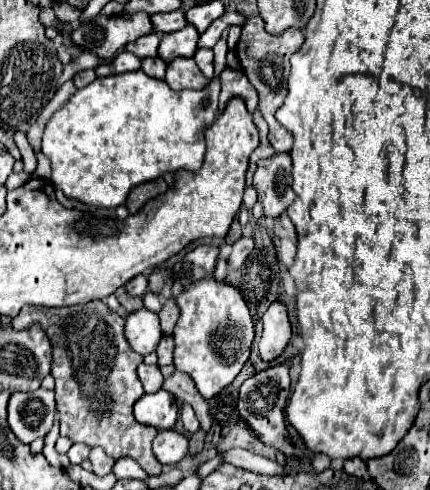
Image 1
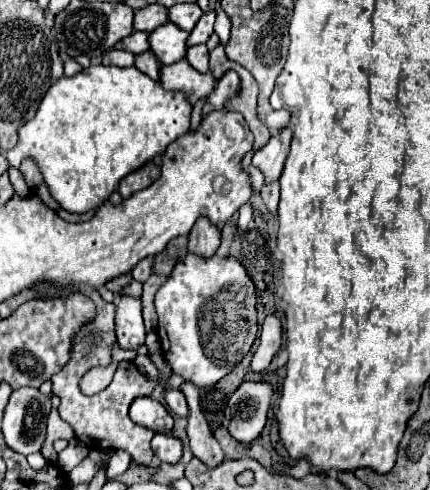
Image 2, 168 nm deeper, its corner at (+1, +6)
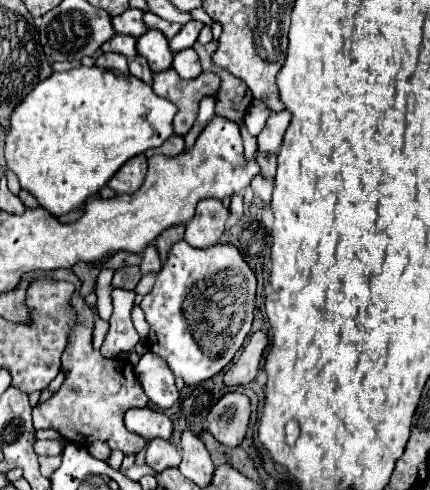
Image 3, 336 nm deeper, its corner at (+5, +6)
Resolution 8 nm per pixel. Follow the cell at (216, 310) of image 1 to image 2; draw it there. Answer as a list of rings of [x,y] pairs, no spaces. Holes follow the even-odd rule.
[[[187,254],[177,262],[167,282],[159,288],[155,296],[155,308],[159,316],[157,334],[161,338],[161,350],[171,370],[199,388],[215,386],[223,376],[227,376],[251,350],[257,336],[257,312],[255,312],[255,286],[245,272],[245,268],[235,258],[201,258]]]

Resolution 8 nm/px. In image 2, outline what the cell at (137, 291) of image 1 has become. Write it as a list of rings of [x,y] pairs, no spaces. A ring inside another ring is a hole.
[[[145,258],[145,260],[141,260],[135,268],[133,268],[133,272],[131,272],[131,276],[133,276],[133,280],[137,280],[137,282],[145,282],[151,274],[153,274],[153,258]]]

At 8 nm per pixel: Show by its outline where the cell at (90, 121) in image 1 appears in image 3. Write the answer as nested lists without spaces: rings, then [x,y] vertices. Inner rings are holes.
[[[79,66],[69,72],[53,72],[47,80],[37,84],[21,104],[13,110],[9,132],[5,136],[5,160],[21,182],[41,206],[51,214],[61,216],[79,208],[89,196],[95,196],[111,176],[133,156],[161,146],[173,134],[173,118],[177,106],[157,96],[151,86],[131,74],[121,74],[97,66]]]

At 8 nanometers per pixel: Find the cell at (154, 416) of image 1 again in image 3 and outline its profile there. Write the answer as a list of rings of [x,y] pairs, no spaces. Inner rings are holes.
[[[133,408],[125,412],[125,428],[147,442],[153,438],[165,438],[169,440],[173,434],[171,420],[161,410],[151,408]]]

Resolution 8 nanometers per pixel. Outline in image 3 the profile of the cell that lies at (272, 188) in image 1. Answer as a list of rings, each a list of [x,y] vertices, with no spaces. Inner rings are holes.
[[[281,110],[281,112],[271,112],[265,128],[261,130],[261,134],[257,136],[259,148],[263,152],[277,152],[281,142],[283,142],[283,134],[287,130],[291,122],[291,112],[289,110]]]

